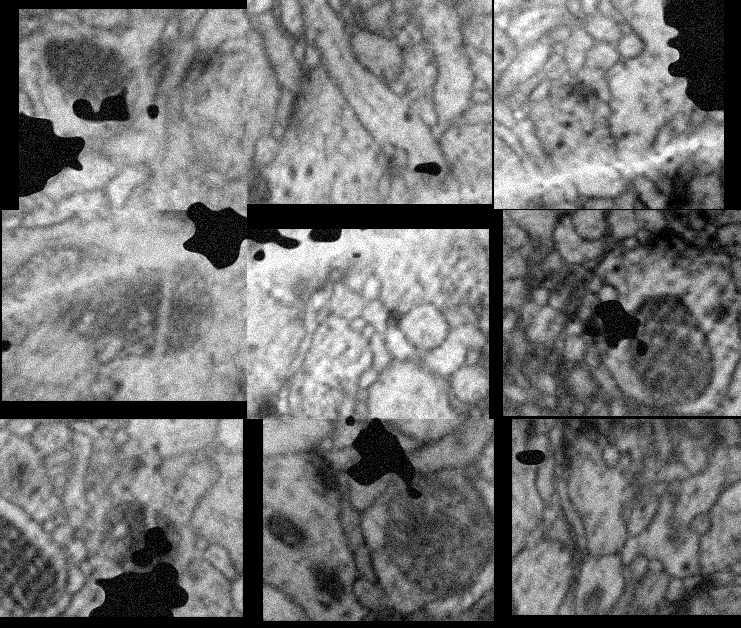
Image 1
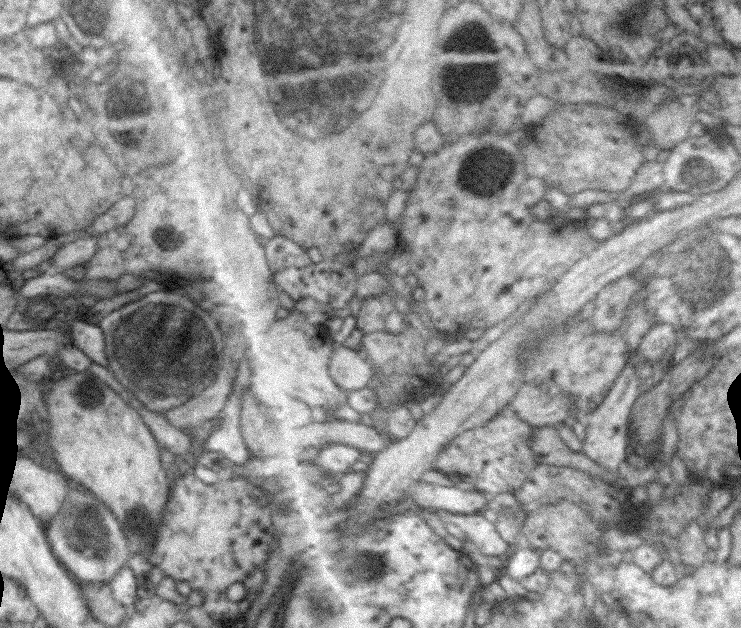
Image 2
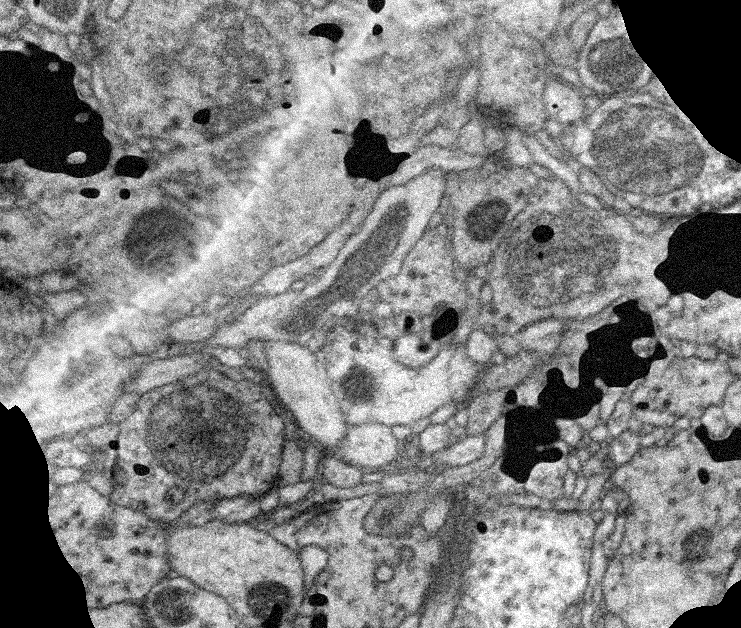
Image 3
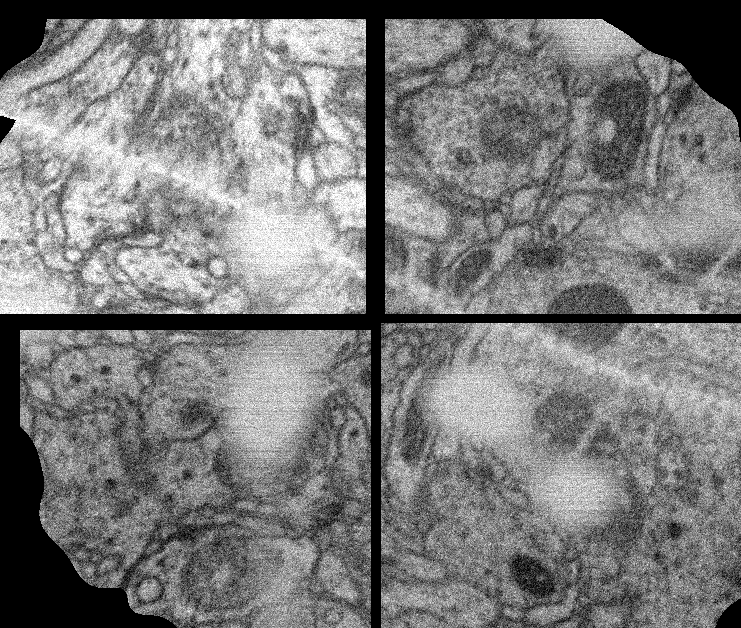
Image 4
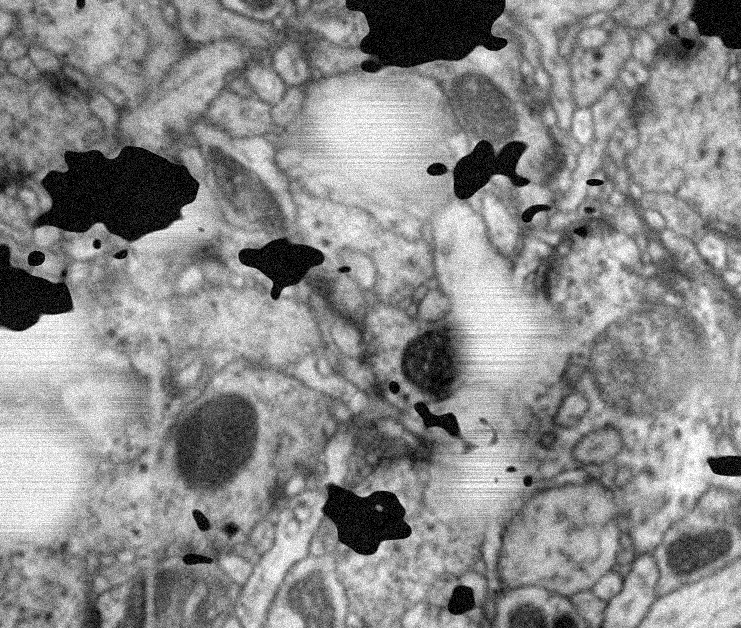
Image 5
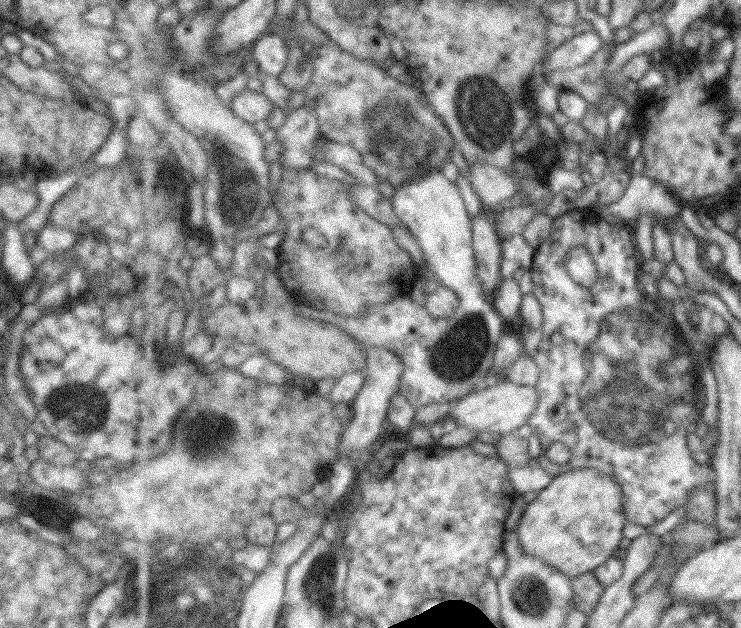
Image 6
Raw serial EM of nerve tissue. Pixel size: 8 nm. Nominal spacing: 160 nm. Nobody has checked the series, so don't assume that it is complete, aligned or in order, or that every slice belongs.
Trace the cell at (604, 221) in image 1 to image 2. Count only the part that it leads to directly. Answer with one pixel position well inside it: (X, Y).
(427, 497)

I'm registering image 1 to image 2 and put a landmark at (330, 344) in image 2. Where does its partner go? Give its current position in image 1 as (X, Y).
(394, 345)

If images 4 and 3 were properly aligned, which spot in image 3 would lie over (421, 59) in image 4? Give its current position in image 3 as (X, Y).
(233, 539)

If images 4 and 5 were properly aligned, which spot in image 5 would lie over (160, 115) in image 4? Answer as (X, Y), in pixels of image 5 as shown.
(676, 359)

